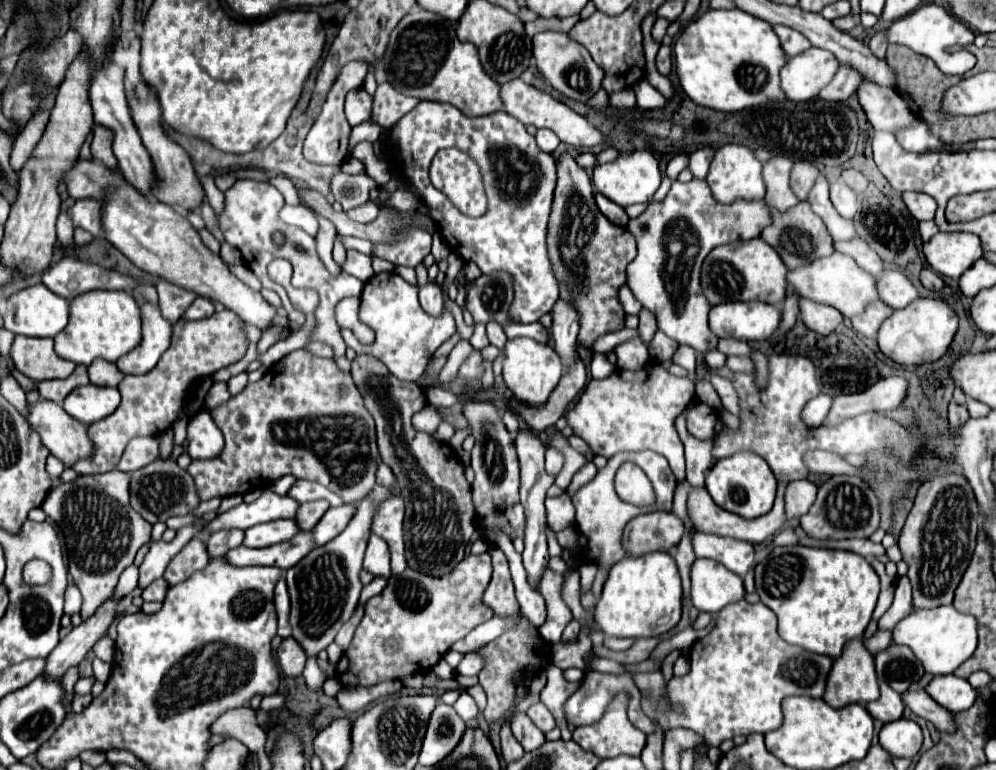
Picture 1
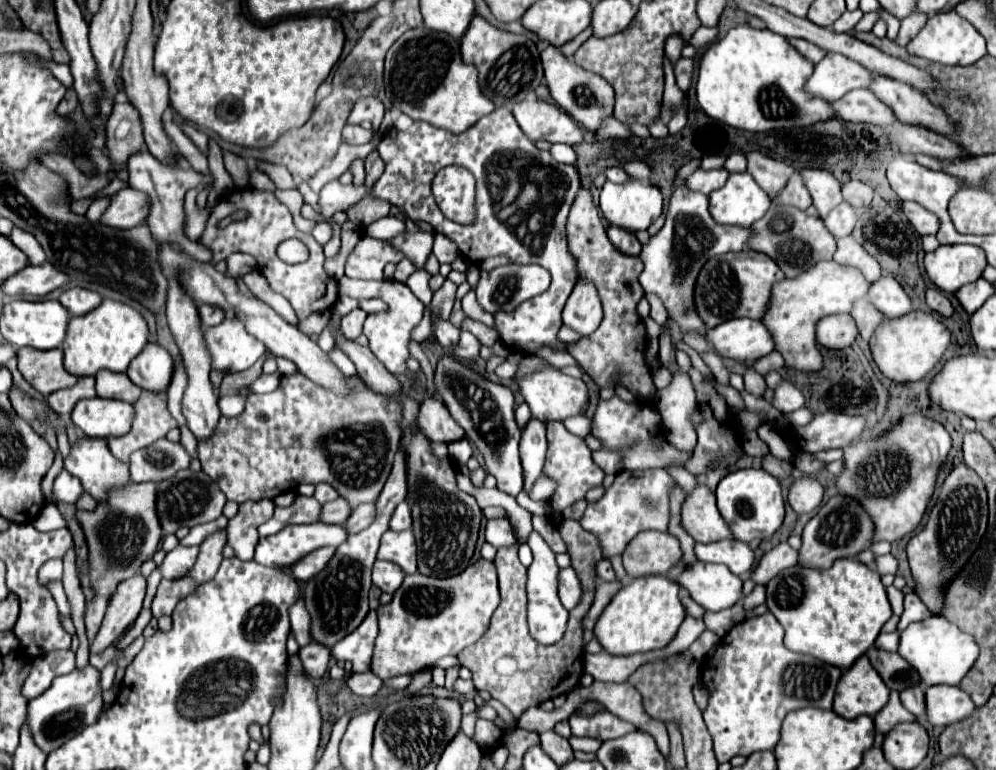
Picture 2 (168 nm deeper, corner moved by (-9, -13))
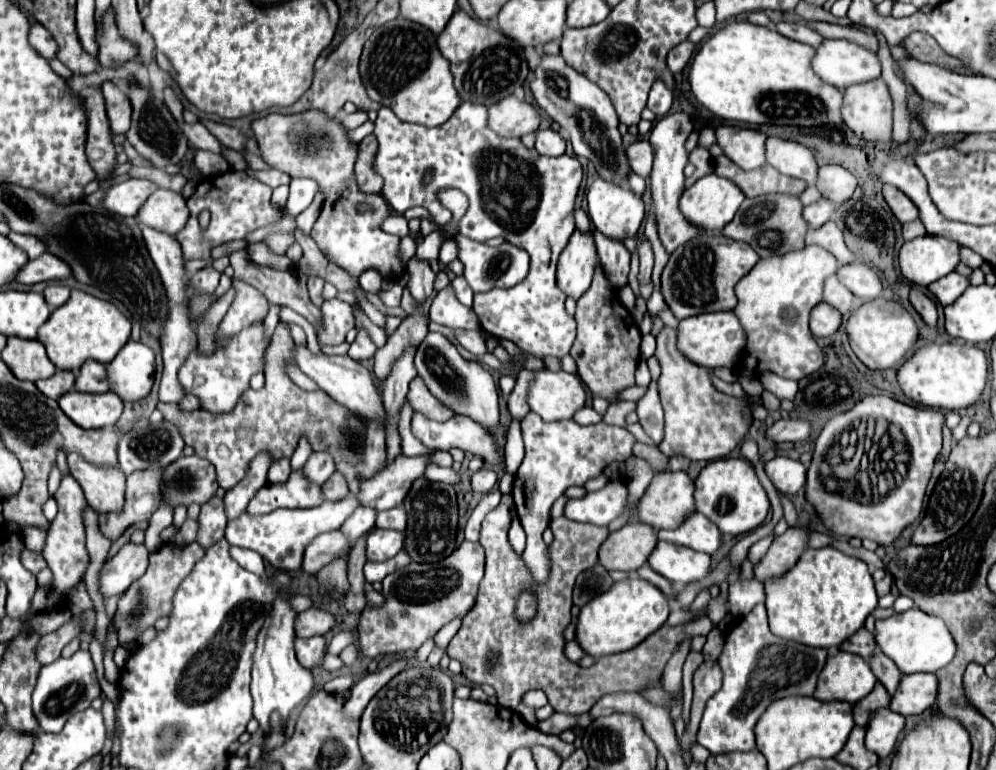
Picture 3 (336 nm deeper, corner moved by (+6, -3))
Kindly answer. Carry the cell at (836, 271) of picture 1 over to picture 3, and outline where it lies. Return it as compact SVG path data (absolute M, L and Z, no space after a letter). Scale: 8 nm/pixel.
M806 245L800 251L760 259L752 267L752 271L738 281L738 285L734 289L736 297L738 297L738 305L732 309L732 313L738 317L744 333L746 333L746 347L738 361L742 377L760 377L762 373L770 371L770 373L776 373L778 377L800 381L802 377L812 375L814 371L818 371L824 365L824 353L808 329L808 317L810 317L812 307L822 301L824 279L834 275L838 267L840 267L840 263L836 261L836 257L832 257L832 253L828 253L826 249L822 249L818 245Z

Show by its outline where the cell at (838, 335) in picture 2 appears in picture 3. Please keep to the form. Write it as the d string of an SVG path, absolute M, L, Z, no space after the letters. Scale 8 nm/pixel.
M818 303L810 315L810 331L814 337L830 337L840 327L840 311L828 303Z

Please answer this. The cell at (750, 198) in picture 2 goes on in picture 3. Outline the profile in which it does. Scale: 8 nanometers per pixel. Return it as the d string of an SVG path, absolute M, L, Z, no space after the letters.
M706 175L682 193L680 211L686 221L704 231L720 231L734 219L744 199L744 193L732 181Z

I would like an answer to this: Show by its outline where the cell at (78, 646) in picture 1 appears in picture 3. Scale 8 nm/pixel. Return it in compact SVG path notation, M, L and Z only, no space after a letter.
M126 543L112 559L108 559L100 571L100 591L104 597L120 595L132 581L136 581L148 567L150 551L146 545Z

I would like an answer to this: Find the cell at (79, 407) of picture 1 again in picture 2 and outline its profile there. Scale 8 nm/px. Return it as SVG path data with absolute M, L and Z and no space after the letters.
M93 397L79 401L71 419L87 437L119 437L131 429L133 407L123 401Z

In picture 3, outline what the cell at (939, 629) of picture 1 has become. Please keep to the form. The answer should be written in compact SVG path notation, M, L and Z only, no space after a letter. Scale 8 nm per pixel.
M918 607L896 613L888 619L876 621L876 645L882 649L884 655L888 655L902 673L936 673L938 669L946 667L956 651L954 639L948 633L944 621L940 617L928 615L924 611L918 611Z

